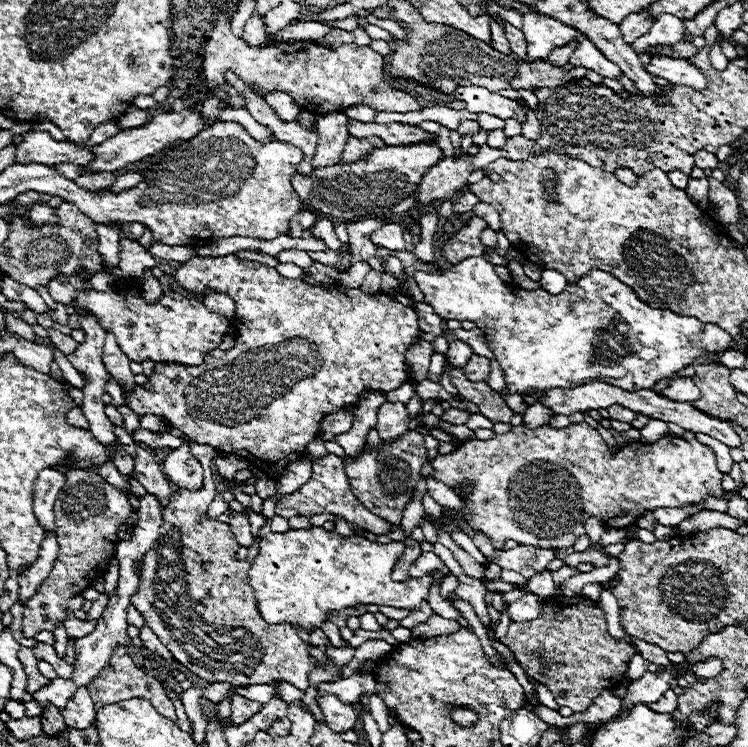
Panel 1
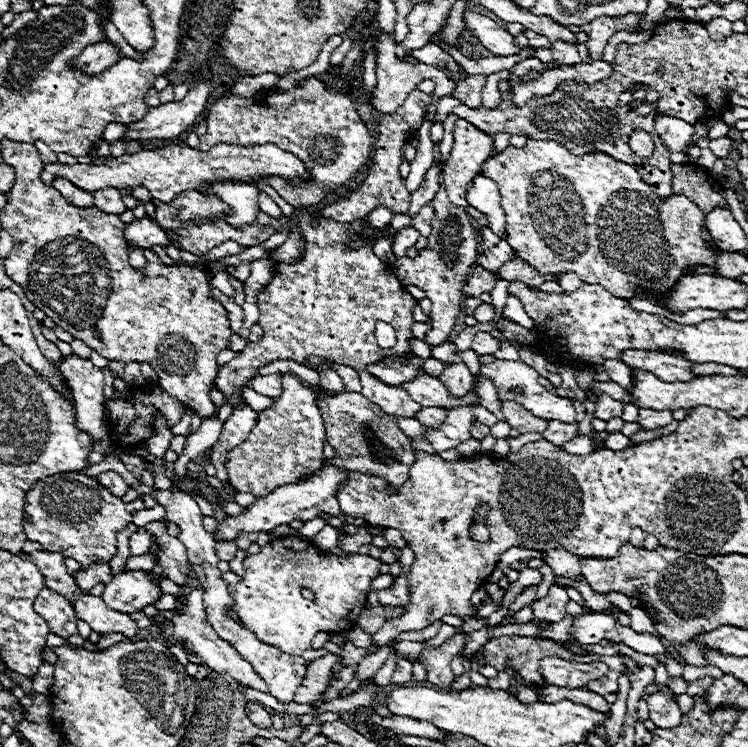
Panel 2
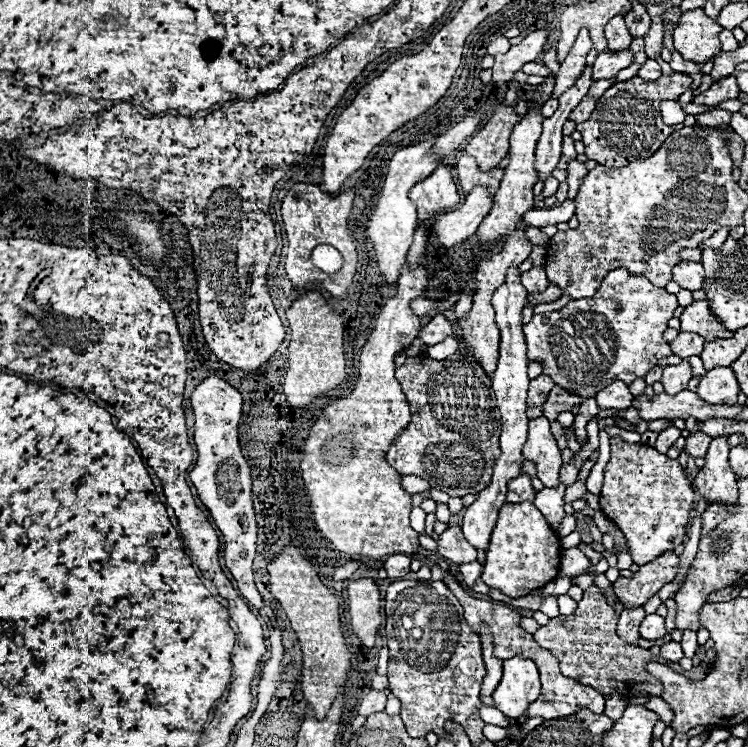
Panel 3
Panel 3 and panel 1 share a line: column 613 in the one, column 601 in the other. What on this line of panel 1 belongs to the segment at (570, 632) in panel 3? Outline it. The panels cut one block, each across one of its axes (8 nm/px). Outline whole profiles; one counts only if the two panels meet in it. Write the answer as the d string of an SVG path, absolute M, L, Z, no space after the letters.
M552 596L546 602L554 602L554 606L544 606L548 614L534 618L530 622L512 622L508 626L506 636L500 640L522 664L522 668L540 684L544 684L554 700L560 706L568 706L572 712L584 712L594 698L598 698L604 690L614 690L624 682L628 662L636 654L634 648L626 640L616 640L608 634L608 624L604 612L596 612L596 602L586 600L582 596Z

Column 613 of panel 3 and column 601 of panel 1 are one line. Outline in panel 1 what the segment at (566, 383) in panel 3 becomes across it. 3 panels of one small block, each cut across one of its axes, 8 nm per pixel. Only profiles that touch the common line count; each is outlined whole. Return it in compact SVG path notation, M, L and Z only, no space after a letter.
M484 256L466 258L438 274L416 272L414 280L424 292L424 302L430 304L440 318L476 322L486 336L494 360L504 372L508 394L536 392L542 396L550 388L576 388L594 380L618 386L626 392L638 392L642 388L652 388L658 380L690 366L694 358L704 354L704 350L718 352L732 342L730 334L726 334L720 326L702 324L692 316L678 316L670 310L650 308L628 284L596 268L578 280L578 284L568 284L560 294L524 290L502 282L502 278L494 272L494 266Z

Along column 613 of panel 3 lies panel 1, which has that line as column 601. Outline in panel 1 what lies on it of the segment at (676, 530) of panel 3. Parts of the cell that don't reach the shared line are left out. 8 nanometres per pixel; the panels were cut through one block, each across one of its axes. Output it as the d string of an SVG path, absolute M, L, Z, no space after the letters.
M586 422L570 424L566 428L552 428L550 424L538 426L538 428L528 428L526 424L520 424L520 426L514 426L508 434L496 434L492 440L476 440L476 438L466 440L460 446L456 446L454 452L438 456L432 462L432 466L434 466L434 476L438 480L442 480L446 486L454 486L454 484L462 482L462 480L472 480L474 482L474 492L464 500L466 506L468 506L468 512L462 518L466 522L470 522L476 530L482 530L494 542L496 548L502 548L502 544L506 540L516 540L522 546L534 546L534 548L568 548L568 546L572 546L576 542L576 538L582 536L582 516L580 516L580 512L596 516L608 528L626 528L626 526L634 524L646 512L652 512L652 510L658 510L658 508L682 508L682 506L696 504L696 502L708 498L710 494L712 496L722 496L724 494L724 490L720 488L722 472L716 466L716 454L714 454L714 450L710 446L704 446L698 440L684 440L684 438L668 434L668 436L660 438L656 444L634 442L634 444L626 444L616 454L610 454L608 446L600 438L600 434L594 428L590 428Z

